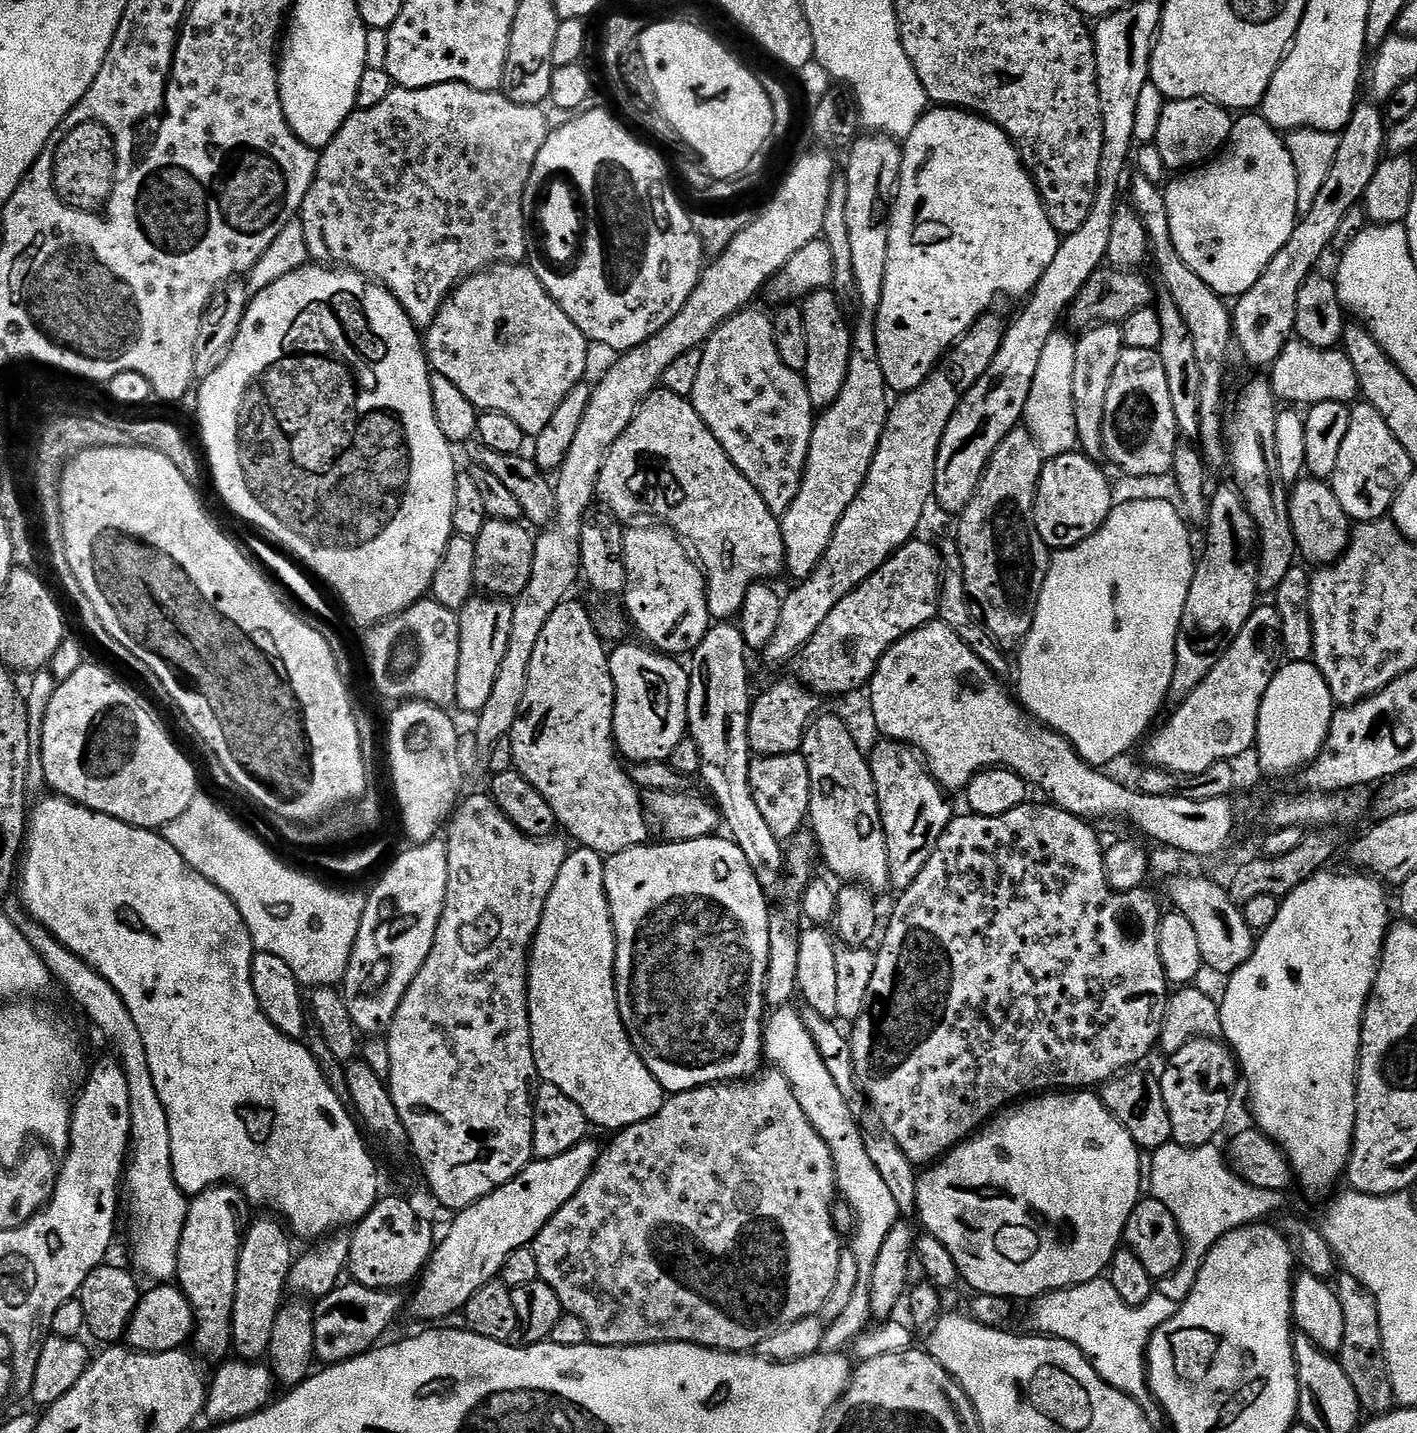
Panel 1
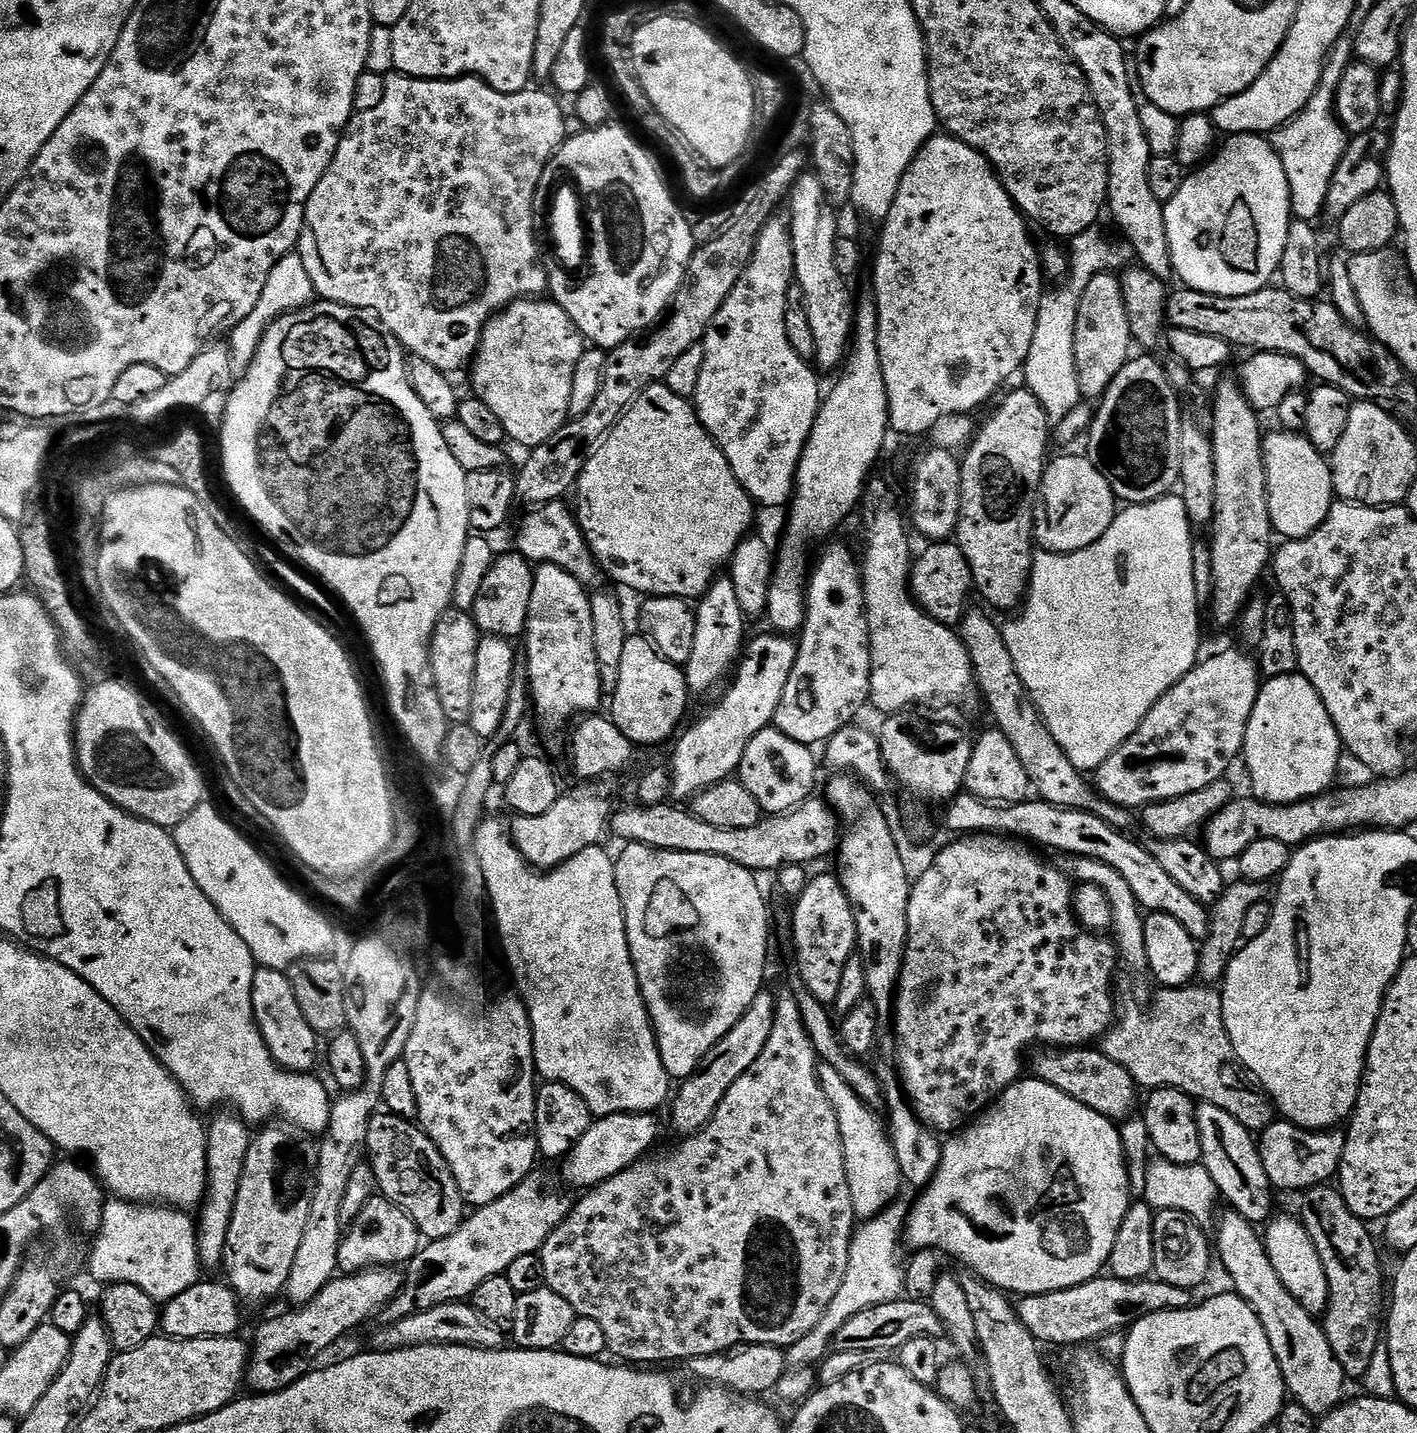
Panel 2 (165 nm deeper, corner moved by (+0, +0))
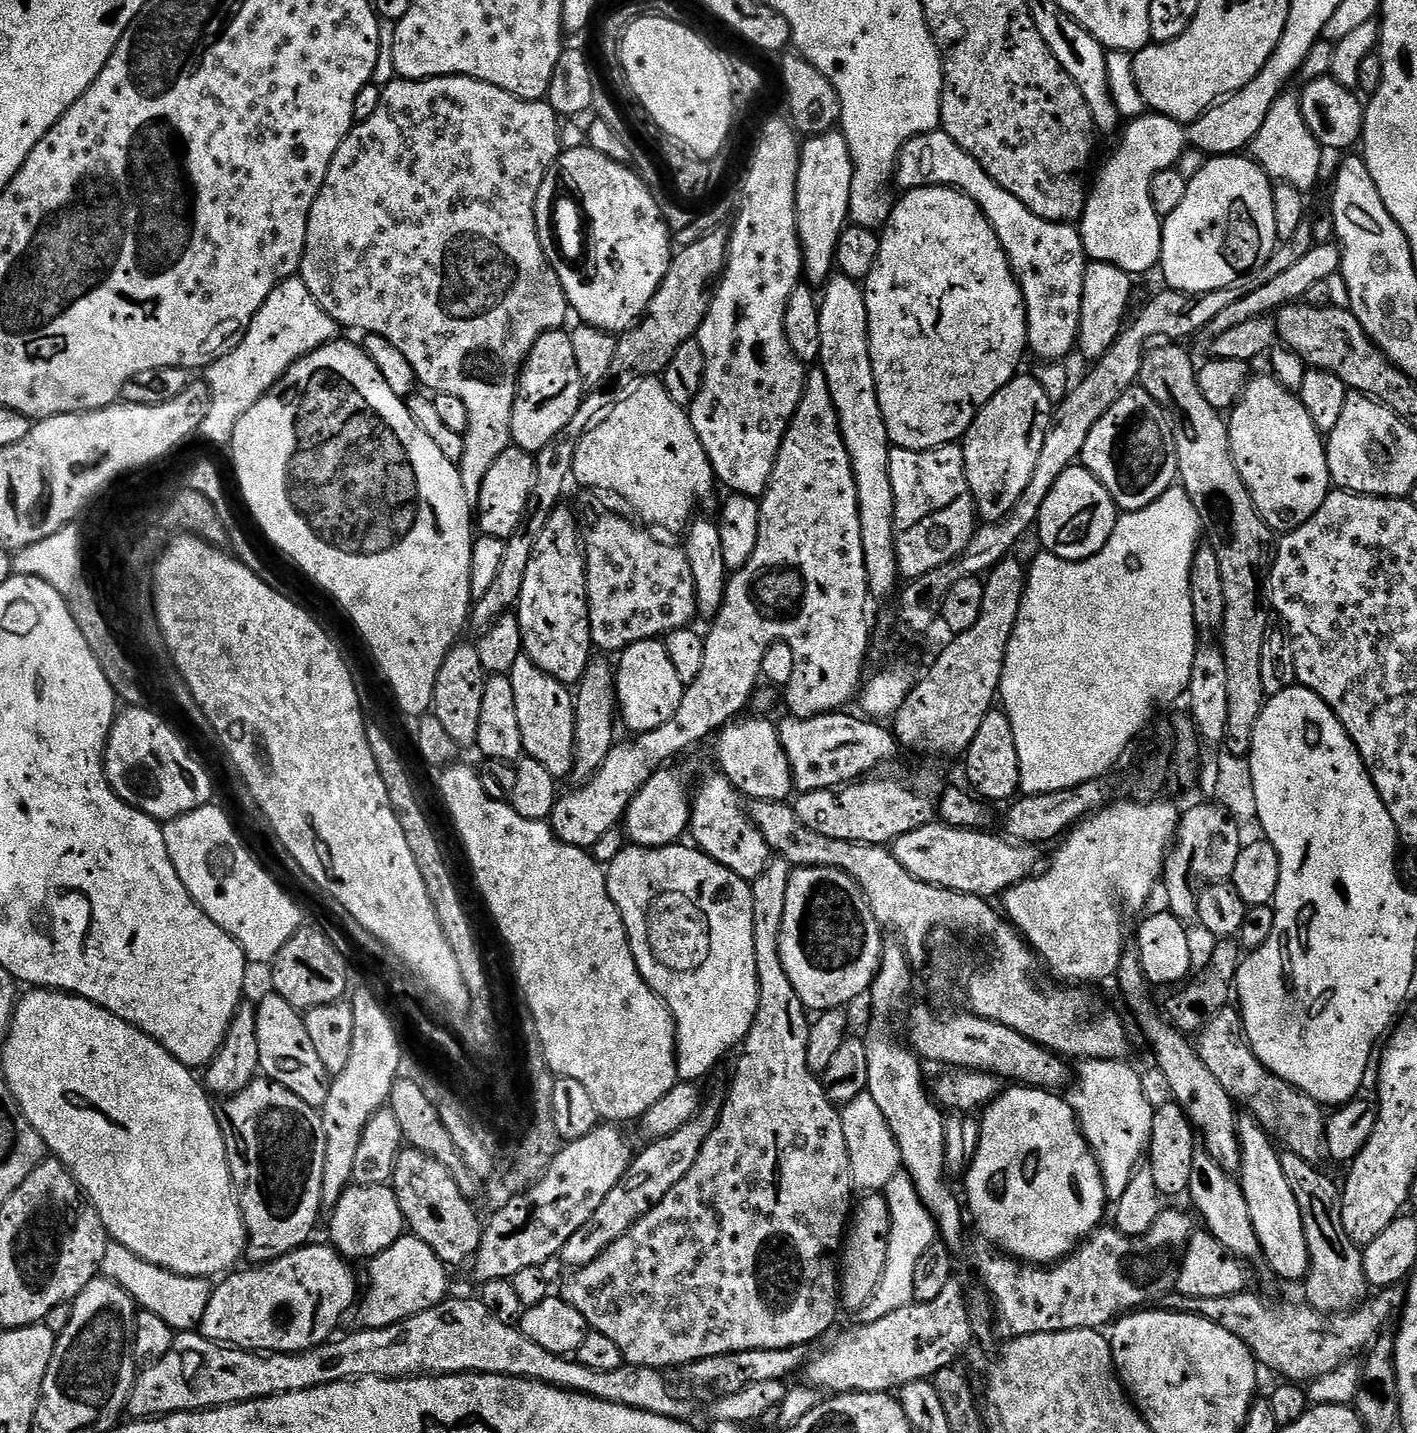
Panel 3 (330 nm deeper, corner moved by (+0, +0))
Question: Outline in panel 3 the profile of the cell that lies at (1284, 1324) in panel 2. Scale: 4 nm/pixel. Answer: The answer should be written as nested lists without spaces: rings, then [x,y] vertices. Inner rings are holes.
[[[1197,1147],[1194,1154],[1194,1166],[1190,1170],[1190,1186],[1186,1193],[1187,1199],[1192,1199],[1194,1207],[1200,1211],[1204,1219],[1203,1227],[1231,1255],[1241,1261],[1249,1262],[1261,1255],[1258,1234],[1254,1234],[1254,1222],[1250,1222],[1250,1206],[1246,1206],[1244,1191],[1240,1189],[1240,1181],[1233,1173],[1228,1172],[1214,1158],[1210,1158],[1208,1149]]]

